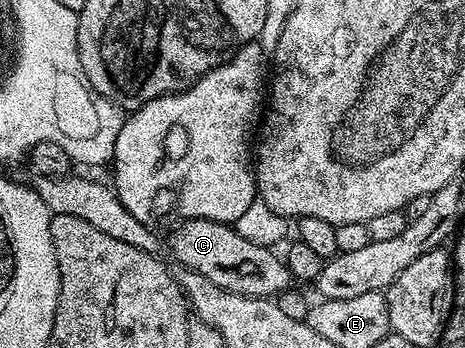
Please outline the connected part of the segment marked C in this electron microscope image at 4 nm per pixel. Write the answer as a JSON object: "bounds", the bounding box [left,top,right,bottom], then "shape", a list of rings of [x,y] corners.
{"bounds":[171,219,292,299],"shape":[[[184,219],[171,235],[171,251],[180,268],[201,273],[222,291],[249,295],[253,299],[278,296],[292,286],[286,262],[274,255],[270,246],[246,240],[234,226],[208,219]]]}

